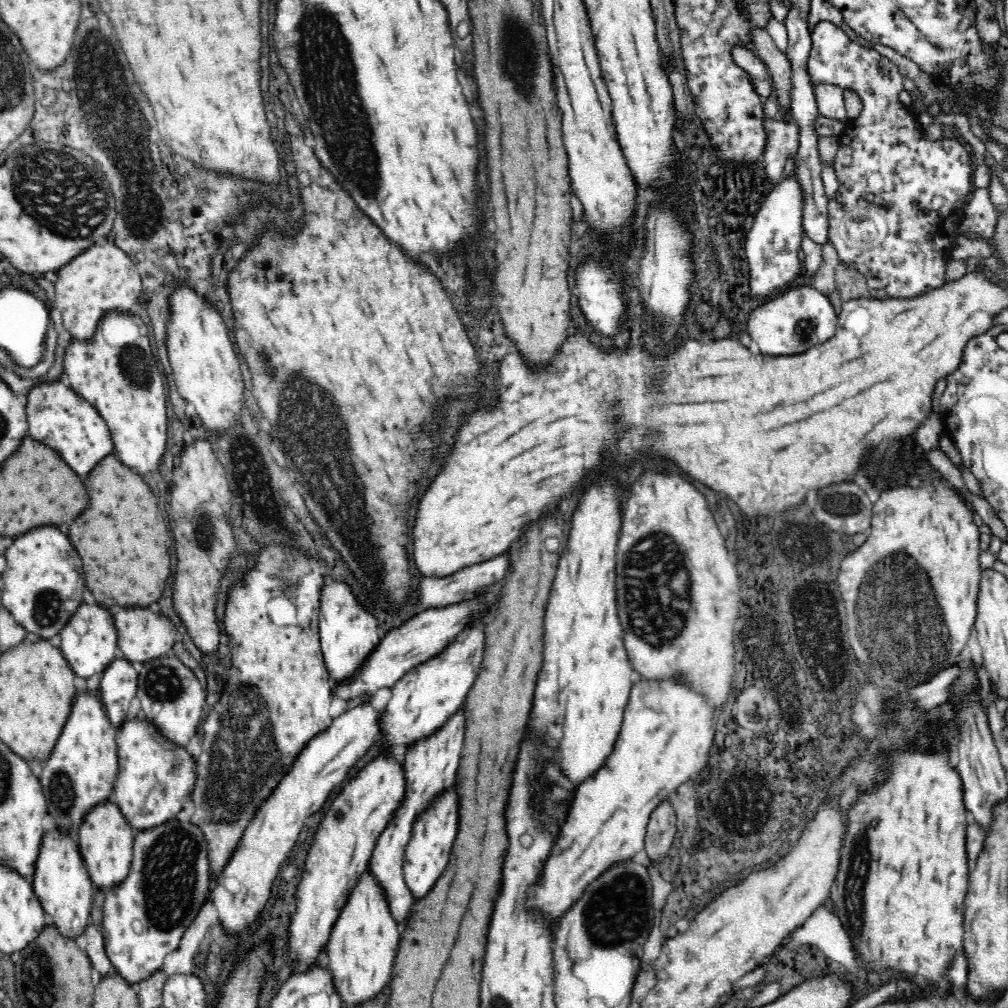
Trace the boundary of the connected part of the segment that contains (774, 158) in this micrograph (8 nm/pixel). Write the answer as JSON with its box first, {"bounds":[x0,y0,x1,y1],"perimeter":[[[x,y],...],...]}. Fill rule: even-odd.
{"bounds":[761,116,799,182],"perimeter":[[[790,116],[787,121],[770,120],[767,133],[767,143],[761,158],[767,176],[778,182],[782,177],[784,164],[790,154],[798,149],[799,126]]]}

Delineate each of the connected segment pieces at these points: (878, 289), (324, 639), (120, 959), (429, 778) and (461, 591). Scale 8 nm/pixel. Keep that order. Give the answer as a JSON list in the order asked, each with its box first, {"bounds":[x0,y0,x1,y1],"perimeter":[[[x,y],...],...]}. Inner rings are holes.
[{"bounds":[806,20,976,299],"perimeter":[[[821,20],[813,26],[811,41],[806,69],[810,73],[812,86],[836,85],[856,92],[863,103],[861,115],[847,122],[841,136],[838,136],[839,149],[833,163],[839,186],[836,196],[828,198],[829,240],[836,247],[840,262],[866,277],[872,299],[912,299],[940,288],[945,283],[946,262],[952,258],[951,250],[959,236],[958,227],[964,216],[961,200],[972,190],[976,166],[972,153],[958,139],[925,139],[925,119],[916,117],[899,100],[904,82],[899,66],[871,45],[852,41],[838,25],[827,20]],[[854,210],[862,210],[862,217],[868,216],[876,225],[877,234],[872,242],[850,240],[844,224],[844,213],[854,218]]]},{"bounds":[319,582,381,684],"perimeter":[[[344,582],[326,584],[319,599],[319,635],[322,656],[333,684],[342,684],[361,671],[366,657],[381,641],[378,620],[374,619],[364,605],[356,600],[352,588],[348,588]]]},{"bounds":[101,817,210,986],"perimeter":[[[176,817],[160,826],[138,832],[134,840],[134,856],[126,880],[104,892],[104,918],[101,933],[104,950],[118,976],[136,986],[141,980],[160,970],[164,959],[179,947],[186,928],[194,922],[200,908],[210,897],[210,866],[208,848],[202,830],[190,822],[180,822]]]},{"bounds":[369,708,466,926],"perimeter":[[[460,708],[433,735],[409,746],[402,764],[406,778],[406,795],[402,804],[399,805],[394,819],[390,820],[390,824],[378,836],[378,841],[369,860],[370,874],[376,877],[378,887],[382,887],[386,901],[390,903],[390,913],[395,923],[401,926],[409,918],[411,908],[416,902],[416,898],[412,896],[403,875],[404,854],[410,842],[413,824],[417,822],[418,816],[422,815],[422,812],[426,812],[426,808],[430,808],[430,804],[442,792],[455,786],[464,746],[465,726],[466,717],[464,717],[463,708]]]},{"bounds":[418,553,509,608],"perimeter":[[[505,553],[444,578],[424,578],[418,584],[418,608],[444,608],[462,602],[482,587],[497,587],[508,572],[508,565],[509,556]]]}]

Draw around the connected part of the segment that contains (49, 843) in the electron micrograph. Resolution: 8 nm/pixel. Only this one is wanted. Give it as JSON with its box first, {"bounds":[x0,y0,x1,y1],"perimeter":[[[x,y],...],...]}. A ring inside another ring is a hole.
{"bounds":[32,828,95,939],"perimeter":[[[54,828],[46,832],[35,864],[32,889],[49,923],[70,939],[77,938],[90,924],[95,888],[86,870],[86,863],[79,852],[79,846],[64,830]]]}

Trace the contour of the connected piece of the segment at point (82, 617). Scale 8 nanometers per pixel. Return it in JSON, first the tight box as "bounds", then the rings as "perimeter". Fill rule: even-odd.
{"bounds":[59,604,118,678],"perimeter":[[[80,604],[76,616],[72,616],[72,620],[66,624],[64,632],[59,632],[59,634],[60,650],[64,650],[64,656],[70,662],[72,670],[82,678],[90,678],[98,672],[104,672],[116,658],[118,633],[114,628],[114,620],[112,620],[110,612],[106,608],[100,608],[98,604],[94,604],[94,606]],[[74,618],[76,618],[76,622],[82,622],[82,624],[74,624]]]}

